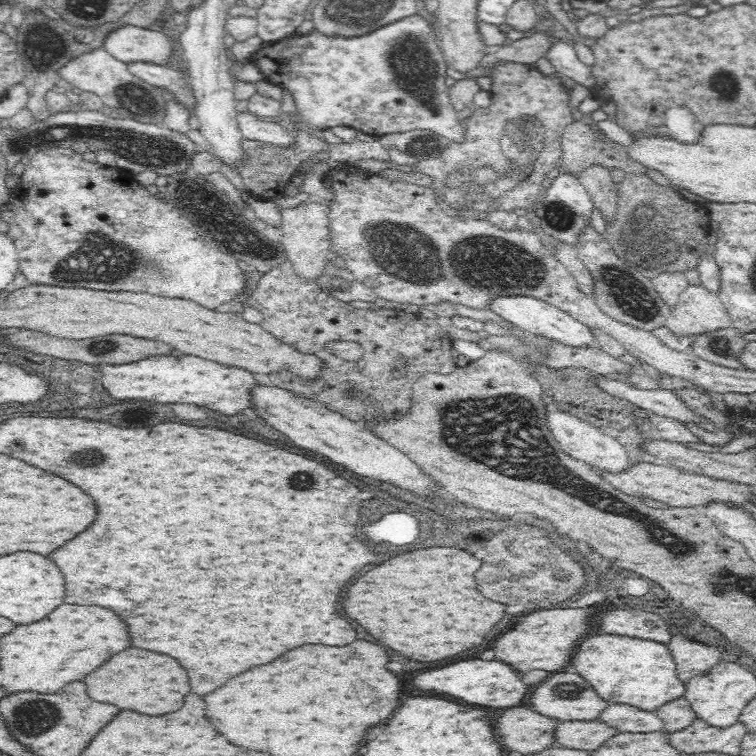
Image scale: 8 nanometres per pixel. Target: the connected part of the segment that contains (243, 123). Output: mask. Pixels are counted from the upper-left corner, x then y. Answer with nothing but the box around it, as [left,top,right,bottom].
[235,112,297,149]

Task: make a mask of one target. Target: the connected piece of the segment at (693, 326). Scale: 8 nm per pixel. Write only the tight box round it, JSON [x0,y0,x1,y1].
[664,283,732,337]

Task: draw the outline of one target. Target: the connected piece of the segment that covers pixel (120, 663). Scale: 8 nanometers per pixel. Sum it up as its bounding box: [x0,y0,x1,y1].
[82,648,188,714]

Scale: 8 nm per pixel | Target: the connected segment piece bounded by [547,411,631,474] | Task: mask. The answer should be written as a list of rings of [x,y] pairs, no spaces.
[[[552,411],[547,416],[552,436],[558,440],[560,448],[572,460],[586,462],[592,469],[600,473],[618,474],[618,472],[630,469],[630,458],[628,458],[626,448],[611,433],[570,414],[560,414],[558,411]]]

